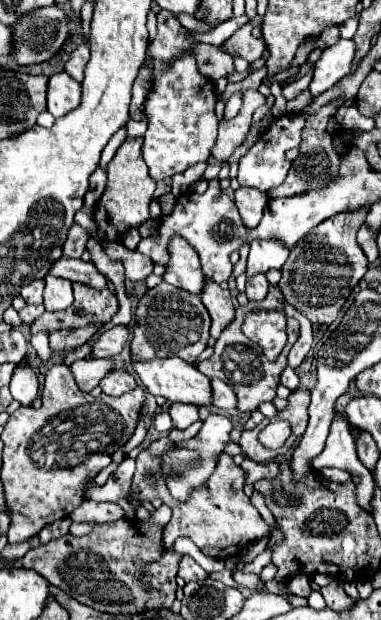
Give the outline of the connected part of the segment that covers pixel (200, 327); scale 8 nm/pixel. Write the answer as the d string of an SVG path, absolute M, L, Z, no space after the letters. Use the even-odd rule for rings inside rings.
M161 282L153 290L147 290L139 300L139 325L133 328L131 359L141 361L179 356L185 362L195 362L207 348L209 330L211 316L207 314L201 298L187 294L185 290L179 290L167 282Z

